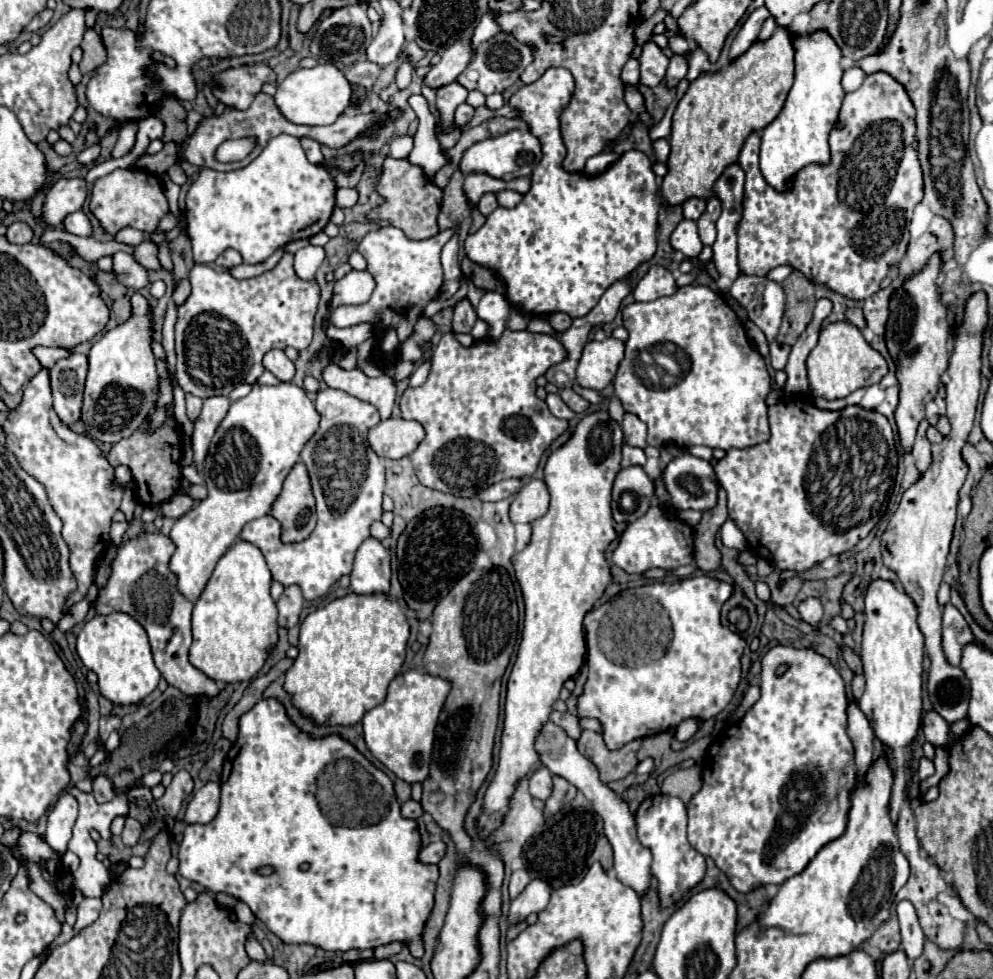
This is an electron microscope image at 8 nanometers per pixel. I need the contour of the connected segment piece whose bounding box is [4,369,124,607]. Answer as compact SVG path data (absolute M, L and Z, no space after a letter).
M40 369L26 383L20 405L10 411L4 423L4 433L8 451L16 455L26 473L46 487L50 503L62 519L62 537L70 547L70 569L78 581L78 589L68 597L68 607L72 607L86 595L94 575L94 561L110 545L110 523L120 507L124 485L116 483L114 467L92 439L60 423L54 411L48 369Z

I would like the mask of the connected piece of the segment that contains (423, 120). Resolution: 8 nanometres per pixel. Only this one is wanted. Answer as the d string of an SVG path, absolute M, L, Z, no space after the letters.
M410 95L408 105L416 111L416 115L420 119L420 127L414 135L414 149L408 155L408 159L414 165L420 165L426 171L426 175L432 177L446 163L446 157L442 155L438 139L434 135L436 119L430 113L430 107L428 107L428 101L424 95Z

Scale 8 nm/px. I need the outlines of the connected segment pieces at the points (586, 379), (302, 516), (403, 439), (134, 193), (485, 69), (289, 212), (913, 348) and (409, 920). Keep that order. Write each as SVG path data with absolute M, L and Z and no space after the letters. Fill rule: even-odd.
M606 337L604 341L588 341L578 361L576 381L582 387L602 391L616 375L618 363L624 359L624 343Z
M300 461L284 481L282 493L272 505L272 515L282 523L284 541L306 539L316 527L316 499L306 465Z
M390 417L368 431L368 443L376 455L386 459L408 457L424 439L424 427L418 421Z
M122 169L112 171L106 177L94 181L90 195L90 211L100 221L102 229L116 235L124 227L134 227L138 231L156 231L160 219L168 213L168 199L162 191L160 179L144 169Z
M500 31L498 35L494 35L492 39L484 41L478 45L476 49L476 55L474 59L470 61L470 65L458 75L458 83L462 87L466 87L468 91L472 89L478 89L480 93L484 95L492 95L492 93L498 93L498 91L504 91L508 87L512 87L522 71L532 63L534 59L534 49L528 47L528 45L522 45L520 41L516 41L516 37L512 33L506 33L506 31Z
M278 135L274 137L270 143L262 149L262 153L250 163L246 165L244 169L236 169L236 171L228 171L228 173L220 173L220 171L212 171L212 169L202 169L198 179L192 183L192 187L188 189L188 195L186 195L186 223L188 223L188 235L200 235L200 263L212 263L224 249L232 247L236 251L240 251L240 255L244 257L244 263L248 265L256 265L256 263L264 263L280 245L286 245L294 239L310 239L312 235L320 233L326 223L330 221L330 215L332 215L332 209L334 209L334 181L330 177L330 173L326 171L324 165L314 165L306 159L306 153L302 148L300 141L292 135Z
M936 251L922 271L908 277L890 297L890 317L886 323L886 345L896 361L896 377L900 383L900 403L896 409L896 425L900 443L908 451L914 443L918 423L924 417L924 407L934 399L942 373L948 367L948 341L952 325L948 321L948 307L940 301L938 275L942 269L942 255Z
M260 699L248 713L240 717L240 735L234 741L222 773L222 801L216 819L205 825L187 825L184 839L180 843L180 869L178 873L184 879L196 881L214 893L228 893L238 901L246 903L252 913L268 925L284 943L310 943L324 951L348 951L348 949L374 949L390 941L402 941L410 949L410 955L420 959L424 955L424 925L434 907L434 887L438 879L436 865L424 865L418 861L420 851L420 833L416 821L408 821L400 815L400 805L394 793L394 785L386 773L376 769L352 743L344 741L340 735L332 733L326 737L310 737L300 731L284 711L284 705L278 699ZM262 867L272 867L270 875L262 875Z

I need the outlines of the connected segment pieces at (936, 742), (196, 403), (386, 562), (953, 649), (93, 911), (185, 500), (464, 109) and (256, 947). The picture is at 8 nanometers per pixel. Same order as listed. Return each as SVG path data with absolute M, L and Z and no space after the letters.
M928 711L922 717L922 729L924 729L926 741L930 741L934 747L944 747L948 743L950 727L948 727L946 719L942 715L938 715L936 711Z
M186 395L186 415L190 421L194 421L200 415L202 409L202 399L196 399L194 395Z
M368 537L358 547L350 587L356 593L390 591L390 551L378 539Z
M948 603L944 607L944 617L942 617L942 649L944 649L946 661L958 667L964 643L970 643L974 639L976 637L970 631L964 617L960 615L960 611L952 603Z
M84 897L84 901L78 905L78 921L74 925L74 931L78 933L80 929L88 927L90 923L94 923L98 919L98 913L102 909L102 899L90 899Z
M176 493L170 501L166 501L166 503L162 505L162 515L164 515L164 517L174 517L174 519L176 519L176 517L182 517L186 511L192 509L192 505L194 505L194 499L192 499L192 497Z
M462 103L458 109L456 109L456 127L462 127L466 125L474 115L474 107L470 107L468 103Z
M250 933L246 941L248 941L248 943L246 943L246 953L248 953L248 957L254 959L254 961L264 961L264 959L266 959L266 953L264 953L262 945L258 943L258 939L254 937L254 933Z

